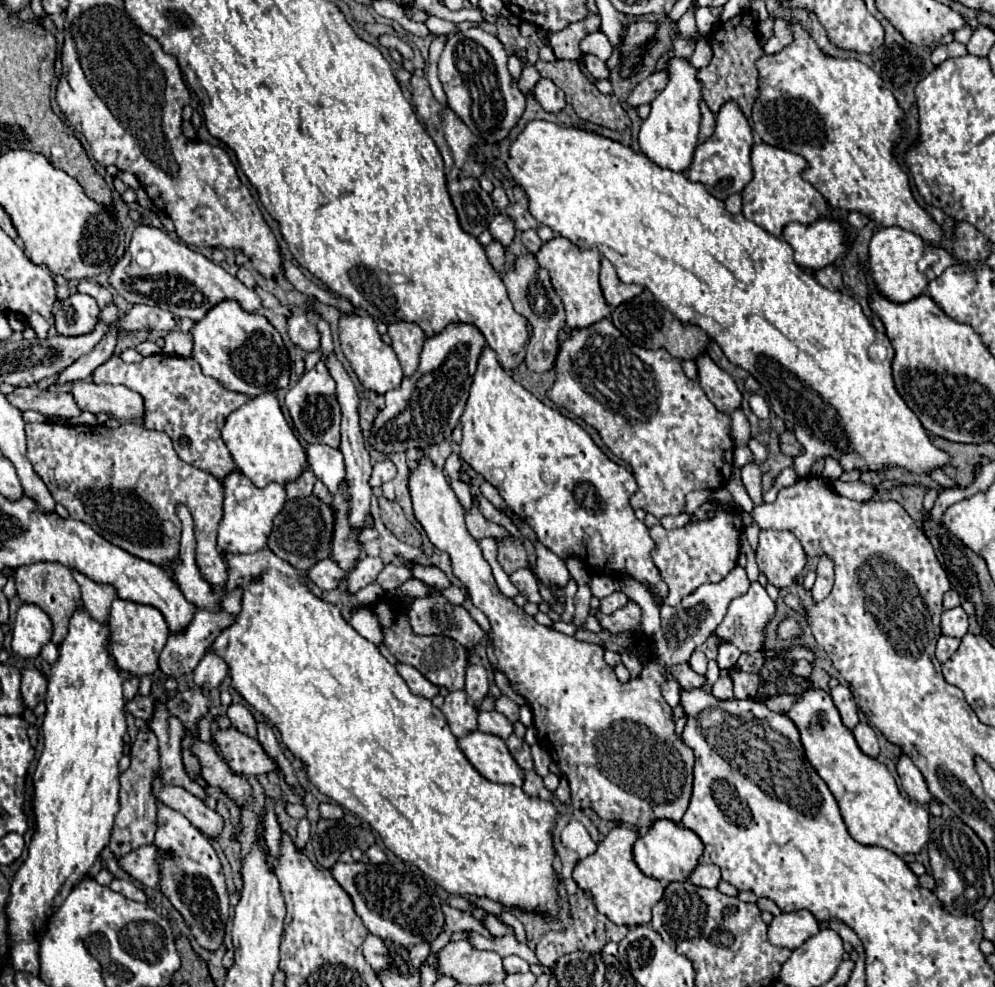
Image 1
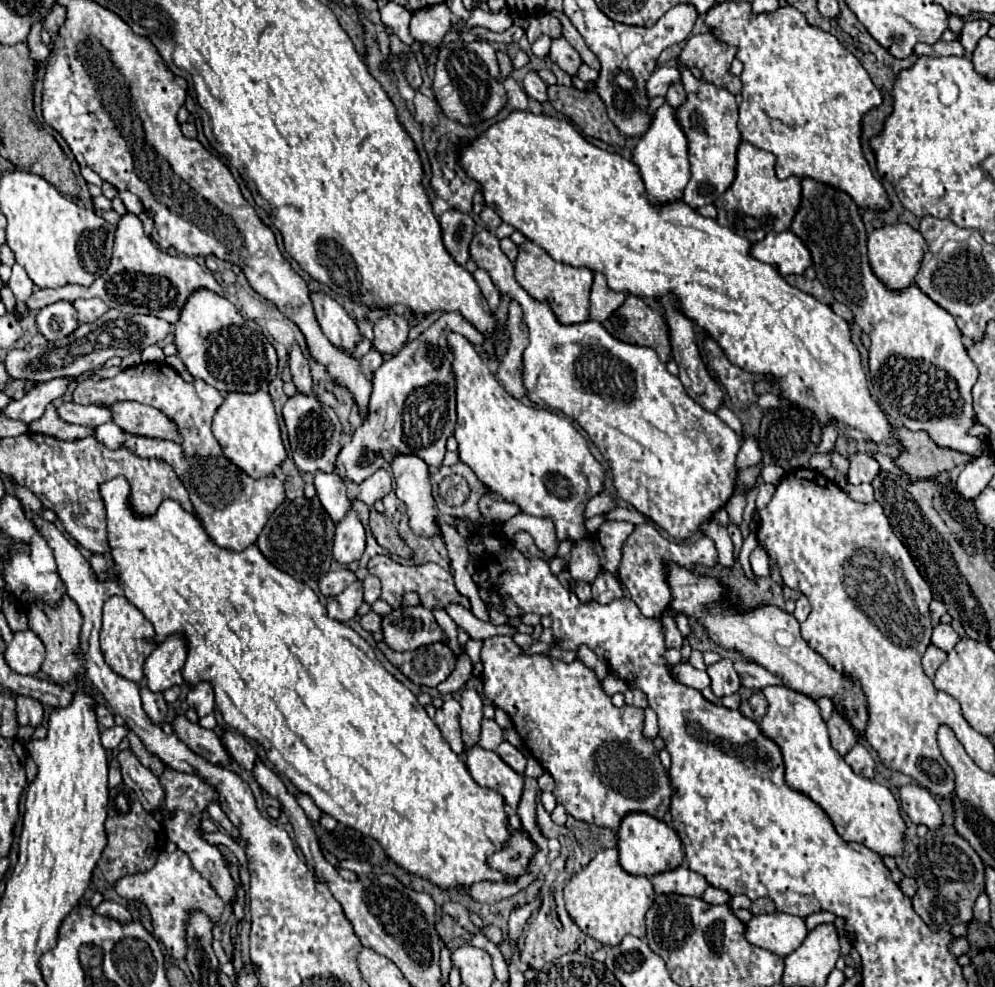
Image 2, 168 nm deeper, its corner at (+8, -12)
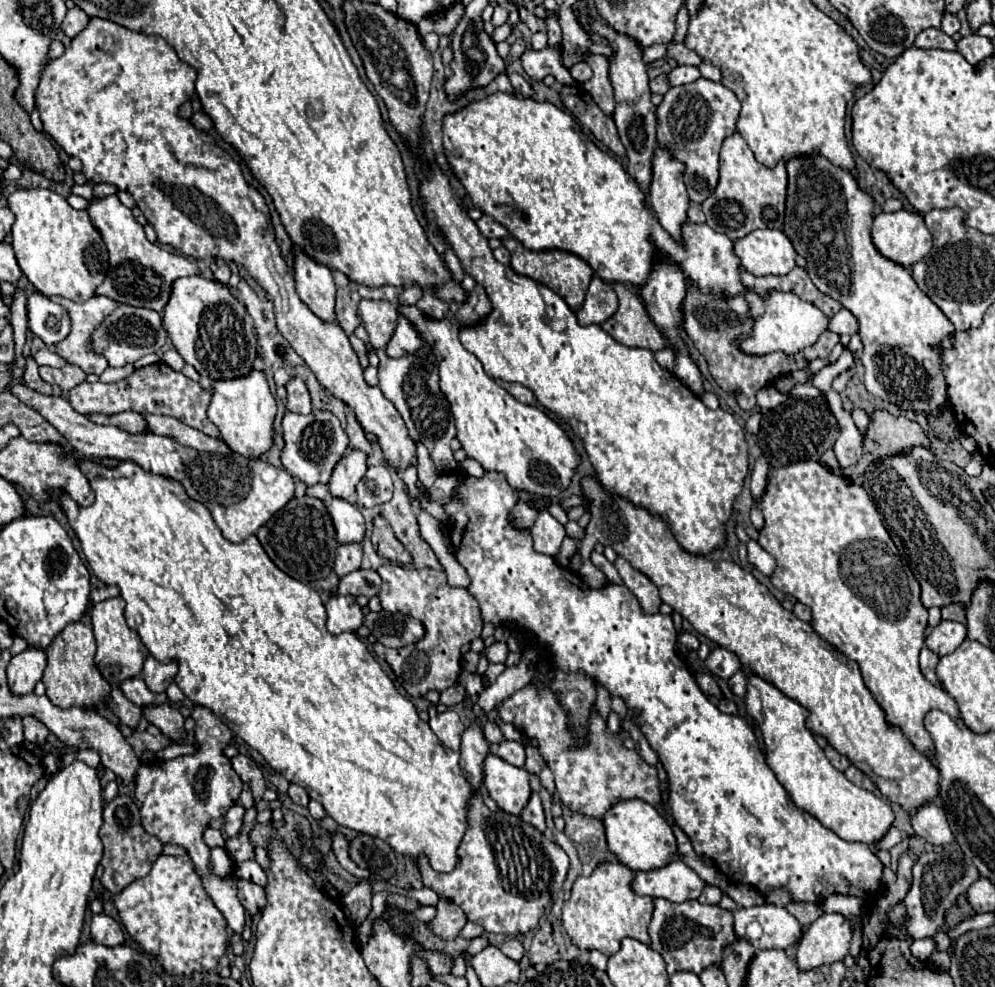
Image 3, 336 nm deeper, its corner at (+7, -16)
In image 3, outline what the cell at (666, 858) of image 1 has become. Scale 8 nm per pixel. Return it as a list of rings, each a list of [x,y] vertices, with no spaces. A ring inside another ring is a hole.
[[[619,800],[609,808],[609,812],[605,812],[603,824],[609,850],[633,872],[663,868],[677,856],[677,842],[669,822],[659,814],[655,806],[647,804],[645,800]]]

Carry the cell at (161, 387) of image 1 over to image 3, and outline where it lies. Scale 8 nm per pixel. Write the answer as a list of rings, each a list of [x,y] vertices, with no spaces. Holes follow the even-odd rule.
[[[165,362],[149,364],[145,368],[135,370],[129,378],[113,382],[113,384],[103,384],[103,382],[81,382],[69,392],[69,402],[79,414],[119,414],[127,410],[135,410],[139,414],[161,414],[161,416],[171,416],[181,420],[183,424],[205,432],[207,436],[219,438],[219,428],[207,418],[207,406],[211,402],[211,392],[205,392],[199,382],[189,380],[183,372],[173,370]]]

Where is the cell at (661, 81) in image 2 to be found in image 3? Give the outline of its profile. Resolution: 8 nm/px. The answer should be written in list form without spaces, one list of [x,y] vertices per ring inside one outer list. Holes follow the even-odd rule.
[[[677,66],[669,72],[669,82],[671,86],[681,86],[681,84],[689,84],[695,82],[701,76],[697,66]]]

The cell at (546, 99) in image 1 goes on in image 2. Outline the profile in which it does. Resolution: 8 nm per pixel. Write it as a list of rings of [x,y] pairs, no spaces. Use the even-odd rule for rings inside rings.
[[[536,72],[526,74],[526,78],[524,78],[524,92],[528,94],[528,98],[533,98],[540,103],[546,102],[548,100],[547,87],[548,86],[538,78]]]

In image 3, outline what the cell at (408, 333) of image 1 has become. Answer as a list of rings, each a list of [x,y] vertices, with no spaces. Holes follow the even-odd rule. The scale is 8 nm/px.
[[[363,298],[357,306],[357,314],[361,318],[361,324],[365,324],[365,330],[369,334],[369,344],[373,348],[385,348],[393,336],[393,330],[399,318],[397,306],[385,300]]]

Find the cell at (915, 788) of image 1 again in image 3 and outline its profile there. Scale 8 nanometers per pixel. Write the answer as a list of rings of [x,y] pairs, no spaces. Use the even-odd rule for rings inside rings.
[[[927,804],[919,808],[919,812],[911,818],[911,828],[915,834],[919,834],[921,838],[925,838],[929,844],[935,844],[935,846],[955,842],[949,822],[945,818],[945,812],[935,804]]]

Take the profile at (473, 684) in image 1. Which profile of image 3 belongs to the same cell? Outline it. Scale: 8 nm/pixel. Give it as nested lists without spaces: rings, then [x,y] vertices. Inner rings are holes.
[[[473,722],[465,730],[463,742],[461,742],[461,770],[473,788],[473,796],[469,798],[469,828],[465,830],[465,836],[457,848],[457,858],[459,858],[457,868],[447,874],[435,872],[429,866],[429,862],[425,860],[425,856],[419,856],[415,860],[415,864],[421,872],[423,884],[427,888],[435,890],[439,894],[439,898],[447,898],[447,900],[455,902],[457,906],[461,906],[467,920],[483,926],[487,932],[519,936],[519,934],[525,934],[537,926],[539,918],[545,912],[545,906],[551,900],[551,892],[561,890],[567,870],[569,870],[569,856],[565,854],[565,850],[559,844],[551,842],[535,826],[525,824],[519,816],[513,816],[507,812],[497,814],[485,806],[485,802],[481,798],[481,784],[483,784],[483,760],[487,754],[489,754],[487,740],[483,738],[483,732],[477,726],[477,722]]]

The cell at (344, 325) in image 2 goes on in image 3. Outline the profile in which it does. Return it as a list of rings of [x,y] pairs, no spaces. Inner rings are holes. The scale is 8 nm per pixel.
[[[293,246],[291,252],[295,288],[299,298],[321,320],[335,322],[335,282],[331,270],[305,254],[299,246]]]

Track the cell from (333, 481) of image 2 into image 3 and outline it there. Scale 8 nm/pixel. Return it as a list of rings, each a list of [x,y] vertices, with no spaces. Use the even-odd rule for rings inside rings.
[[[333,498],[333,502],[329,504],[329,514],[333,518],[339,544],[353,544],[363,540],[365,520],[353,504],[341,498]]]

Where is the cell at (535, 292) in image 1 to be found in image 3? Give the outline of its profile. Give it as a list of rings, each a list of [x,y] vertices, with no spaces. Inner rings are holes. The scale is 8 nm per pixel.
[[[505,386],[505,390],[511,396],[515,396],[519,402],[523,402],[523,404],[537,404],[535,394],[529,388],[525,388],[525,386]]]

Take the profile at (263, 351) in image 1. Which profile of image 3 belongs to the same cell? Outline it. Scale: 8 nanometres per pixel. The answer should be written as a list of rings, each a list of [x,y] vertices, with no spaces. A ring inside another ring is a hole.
[[[201,274],[175,280],[169,304],[165,304],[161,318],[163,328],[183,360],[211,382],[241,378],[253,370],[255,358],[259,356],[253,320],[243,302],[221,282],[207,280]]]

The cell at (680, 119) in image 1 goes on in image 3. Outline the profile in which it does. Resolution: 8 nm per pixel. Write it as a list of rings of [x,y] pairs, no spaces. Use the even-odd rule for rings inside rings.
[[[657,148],[653,158],[653,180],[649,188],[649,204],[659,224],[675,240],[681,240],[681,224],[687,222],[687,190],[683,184],[685,166],[671,158],[667,150]]]

